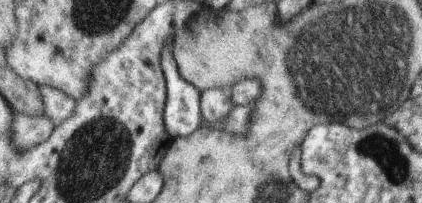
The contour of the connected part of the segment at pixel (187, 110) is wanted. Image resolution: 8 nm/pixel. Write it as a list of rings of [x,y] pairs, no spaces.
[[[174,39],[162,48],[161,65],[166,77],[164,126],[171,140],[192,134],[203,120],[200,91],[184,80],[173,57]]]

